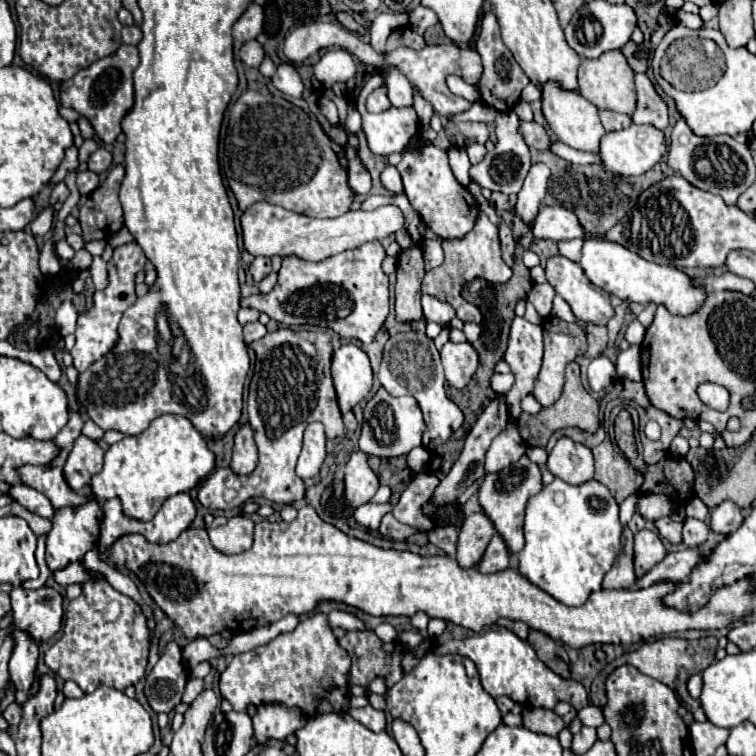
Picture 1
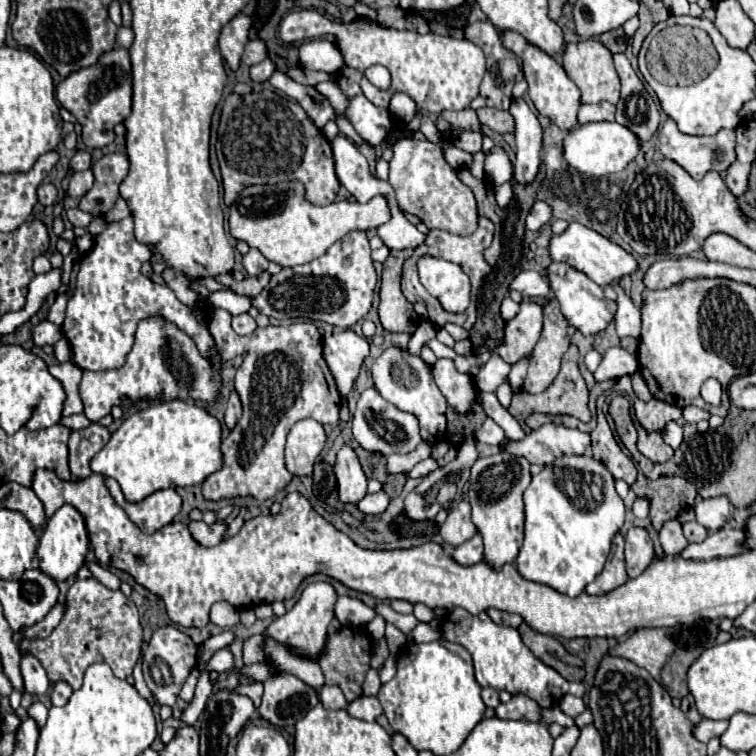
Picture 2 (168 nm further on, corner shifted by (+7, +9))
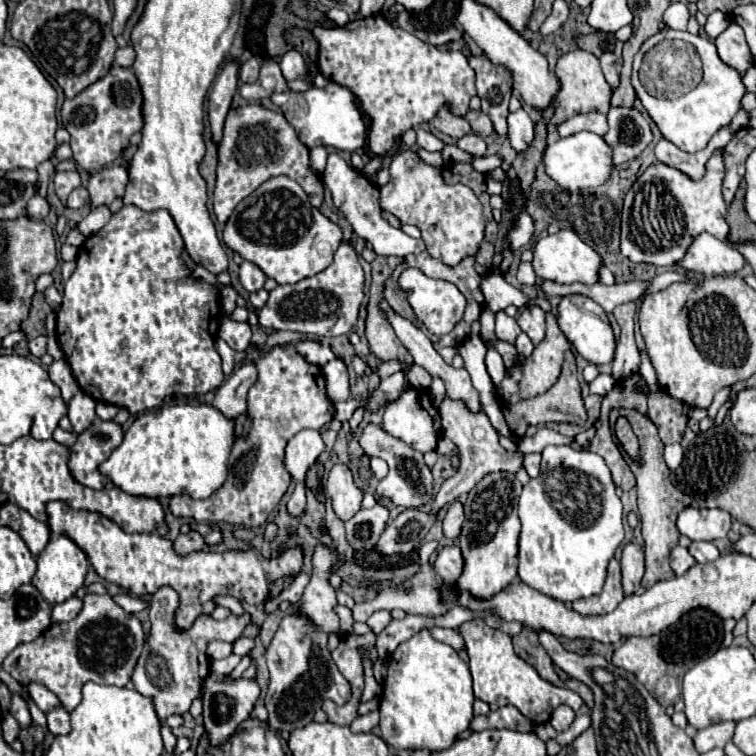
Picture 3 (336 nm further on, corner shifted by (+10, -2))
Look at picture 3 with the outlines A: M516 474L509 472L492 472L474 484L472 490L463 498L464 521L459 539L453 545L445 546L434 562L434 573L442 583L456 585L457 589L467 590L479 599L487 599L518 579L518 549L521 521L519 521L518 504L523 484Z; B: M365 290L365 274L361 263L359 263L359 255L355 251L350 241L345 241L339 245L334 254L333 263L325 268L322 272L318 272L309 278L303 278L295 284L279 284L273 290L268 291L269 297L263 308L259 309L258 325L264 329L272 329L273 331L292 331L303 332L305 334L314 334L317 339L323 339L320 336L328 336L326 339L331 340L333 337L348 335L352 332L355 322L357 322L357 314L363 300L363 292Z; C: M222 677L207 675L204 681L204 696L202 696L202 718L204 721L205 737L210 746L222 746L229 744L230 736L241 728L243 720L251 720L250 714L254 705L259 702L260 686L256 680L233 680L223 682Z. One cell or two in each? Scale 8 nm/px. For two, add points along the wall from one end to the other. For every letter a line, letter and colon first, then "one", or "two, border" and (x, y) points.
A: two, border (456, 542), (459, 544), (464, 559), (463, 571), (458, 576), (456, 583)
B: one
C: one

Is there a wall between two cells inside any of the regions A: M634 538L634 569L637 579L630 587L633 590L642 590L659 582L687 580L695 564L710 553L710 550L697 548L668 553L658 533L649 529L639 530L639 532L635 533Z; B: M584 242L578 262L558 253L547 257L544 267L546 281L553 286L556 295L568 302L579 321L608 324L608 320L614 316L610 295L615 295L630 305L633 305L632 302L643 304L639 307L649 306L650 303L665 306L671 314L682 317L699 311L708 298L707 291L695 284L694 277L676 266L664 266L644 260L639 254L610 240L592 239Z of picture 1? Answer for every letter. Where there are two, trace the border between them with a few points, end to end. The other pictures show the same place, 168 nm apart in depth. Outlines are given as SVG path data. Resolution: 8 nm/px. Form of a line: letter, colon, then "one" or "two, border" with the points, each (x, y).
A: two, border (667, 552), (651, 569), (637, 578)
B: two, border (578, 262), (585, 275), (599, 288), (604, 289), (610, 294)

